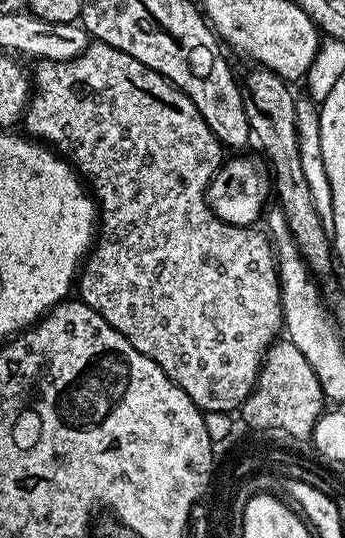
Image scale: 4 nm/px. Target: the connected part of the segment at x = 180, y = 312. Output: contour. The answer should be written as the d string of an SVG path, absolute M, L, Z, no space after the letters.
M103 41L87 44L86 50L76 55L71 61L39 60L32 69L32 92L30 104L24 114L25 132L31 138L37 139L50 146L61 156L69 159L76 166L79 177L88 183L96 202L96 240L81 266L76 278L76 293L81 301L92 311L96 311L112 328L120 331L148 359L152 359L182 388L184 395L196 403L196 407L206 413L233 414L241 410L248 395L258 384L258 373L262 370L262 360L266 350L274 344L283 330L282 300L279 293L278 268L274 261L274 249L269 238L257 228L226 224L208 207L206 189L224 163L224 147L218 136L211 131L208 123L200 115L198 108L177 89L169 79L160 76L156 71L144 67L132 55L124 55Z

